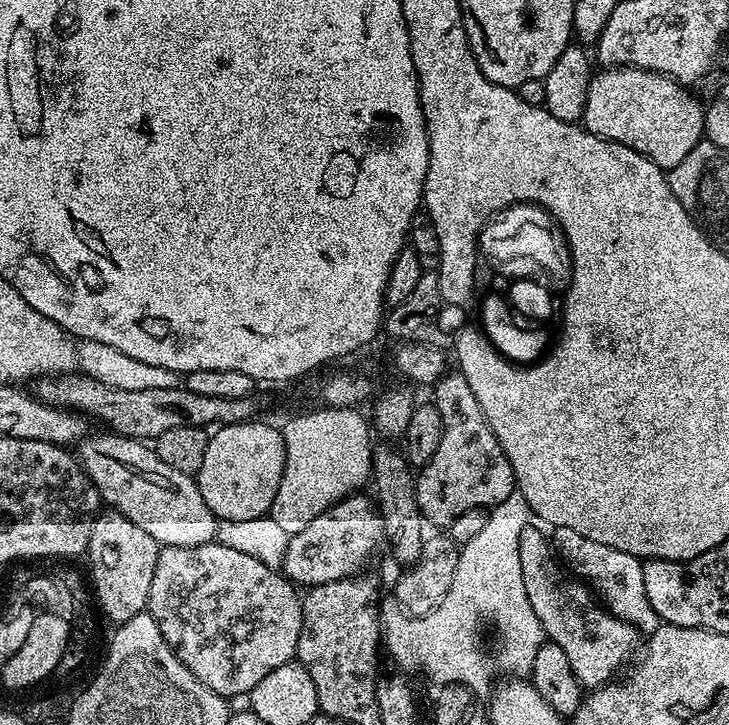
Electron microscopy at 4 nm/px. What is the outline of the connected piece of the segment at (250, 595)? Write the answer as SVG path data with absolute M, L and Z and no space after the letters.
M215 542L202 546L164 546L158 554L158 566L154 566L154 578L150 581L150 598L147 611L158 622L158 630L176 657L214 694L222 697L248 694L278 666L286 666L296 660L298 638L302 634L301 593L297 585L277 569L250 558L230 546Z

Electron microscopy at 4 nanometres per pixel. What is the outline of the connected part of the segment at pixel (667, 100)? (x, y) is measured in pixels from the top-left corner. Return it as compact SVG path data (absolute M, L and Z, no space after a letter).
M608 66L603 70L597 71L593 75L590 86L588 87L588 93L586 94L586 110L584 111L584 118L582 121L583 127L588 131L596 133L597 136L601 136L604 140L618 140L621 144L630 146L636 149L638 154L642 154L646 158L650 158L650 162L661 166L671 166L682 162L682 158L686 154L690 154L693 143L699 141L702 136L702 104L696 100L692 100L691 91L686 90L685 85L675 81L671 76L661 76L658 72L651 72L645 68L626 68L623 66Z

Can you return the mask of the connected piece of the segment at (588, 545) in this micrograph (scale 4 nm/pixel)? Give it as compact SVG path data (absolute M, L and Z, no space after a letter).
M565 527L553 529L552 544L565 564L565 567L577 578L589 582L593 591L599 596L603 607L612 616L626 622L641 635L649 636L660 627L662 621L657 612L650 606L645 594L645 582L642 579L643 561L625 551L617 550L602 542L593 542L583 538L582 534Z

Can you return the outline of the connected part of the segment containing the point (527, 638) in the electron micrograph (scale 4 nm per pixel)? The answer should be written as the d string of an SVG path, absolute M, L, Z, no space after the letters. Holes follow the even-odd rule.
M514 490L514 491L513 491L513 492L511 492L511 493L510 493L510 495L508 495L508 497L506 497L506 498L505 498L505 500L504 500L504 501L503 501L503 502L501 502L501 504L497 504L497 505L495 505L495 507L493 507L493 508L492 508L492 509L491 509L491 511L489 511L489 512L488 512L488 521L487 521L487 522L486 522L486 526L482 526L482 530L481 530L481 531L480 531L480 533L478 533L478 535L476 535L476 537L474 537L474 538L470 538L470 542L466 542L466 543L465 543L465 544L463 544L463 546L462 546L462 547L461 547L461 550L460 550L460 557L459 557L459 558L458 558L458 566L457 566L457 568L456 568L456 569L454 569L454 582L450 582L450 590L446 590L446 598L442 598L442 602L438 602L438 606L434 606L434 610L430 610L430 614L426 614L426 615L425 615L425 616L410 616L410 615L408 615L408 613L407 613L407 612L405 612L405 611L403 611L403 610L401 610L401 609L400 609L400 608L399 608L399 607L396 607L396 606L392 606L392 609L390 609L390 610L389 610L389 612L388 612L388 609L387 609L387 611L385 611L385 612L384 612L384 613L383 613L383 616L382 616L382 640L383 640L383 643L384 643L384 644L385 644L385 645L386 645L386 652L387 652L387 655L388 655L388 652L389 652L389 654L390 654L390 655L392 655L392 656L393 656L393 658L394 658L394 659L396 659L396 660L397 660L397 662L398 662L398 663L400 663L400 664L401 664L401 666L402 666L402 667L404 667L404 668L405 668L405 669L404 669L404 668L401 668L401 669L403 669L403 671L404 671L404 672L405 672L405 673L408 673L408 674L413 674L413 673L412 673L412 672L416 672L416 671L420 671L420 672L426 672L426 674L427 674L427 676L428 676L428 677L429 677L429 678L430 678L430 679L431 679L431 680L432 680L432 681L433 681L433 682L434 682L434 683L436 683L436 686L443 686L443 685L446 685L446 684L462 684L462 685L465 685L465 686L467 686L467 688L468 688L468 689L470 689L470 690L471 690L471 691L472 691L472 692L473 692L473 693L475 693L475 694L476 694L476 695L477 695L477 697L480 697L480 698L484 698L484 697L487 697L487 696L488 696L488 695L489 695L489 694L490 694L490 693L491 693L491 690L492 690L492 689L493 689L493 686L494 686L494 679L493 679L493 680L492 680L492 678L493 678L493 676L494 676L494 674L495 674L495 672L496 672L496 664L497 664L497 666L498 666L498 667L500 667L500 668L501 668L501 670L502 670L502 671L504 671L504 672L508 672L508 673L504 673L504 674L511 674L511 675L512 675L512 676L513 676L513 677L516 677L516 678L528 678L528 677L531 677L531 675L532 675L532 667L533 667L533 666L534 666L534 658L535 658L535 657L536 657L536 655L537 655L537 654L538 654L538 650L539 650L539 649L540 649L540 648L541 648L541 646L543 646L543 645L544 645L544 643L545 643L545 642L546 642L546 637L545 637L545 634L544 634L544 631L543 631L543 630L542 630L542 622L538 622L538 614L534 614L534 606L530 606L530 598L526 598L526 582L525 582L525 581L524 581L524 575L523 575L523 574L522 574L522 562L521 562L521 561L519 561L519 560L518 560L518 542L519 542L519 541L520 541L520 535L521 535L521 534L522 534L522 530L523 530L523 529L524 529L524 528L526 528L526 527L529 527L529 524L530 524L530 521L531 521L531 520L532 520L532 519L533 519L533 515L532 515L532 508L531 508L531 506L530 506L530 505L529 505L529 504L528 504L528 503L527 503L527 502L526 502L526 498L525 498L525 497L524 497L524 495L523 495L523 494L521 494L521 492L520 492L520 491L518 491L518 490ZM488 623L492 623L492 624L493 624L493 626L494 626L494 627L496 627L496 664L495 664L495 662L494 662L494 661L492 661L492 660L491 660L491 658L490 658L490 657L488 657L488 656L487 656L487 654L486 654L486 653L484 653L484 648L483 648L483 646L482 646L482 645L480 645L480 631L482 631L482 630L483 630L483 628L484 628L484 624L488 624Z

